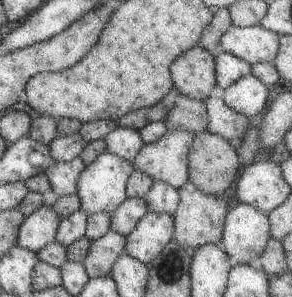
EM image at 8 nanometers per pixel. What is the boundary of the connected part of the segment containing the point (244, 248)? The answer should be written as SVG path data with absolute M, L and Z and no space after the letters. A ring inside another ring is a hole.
M238 202L225 214L219 248L237 264L247 264L260 256L269 238L267 215L254 206Z

